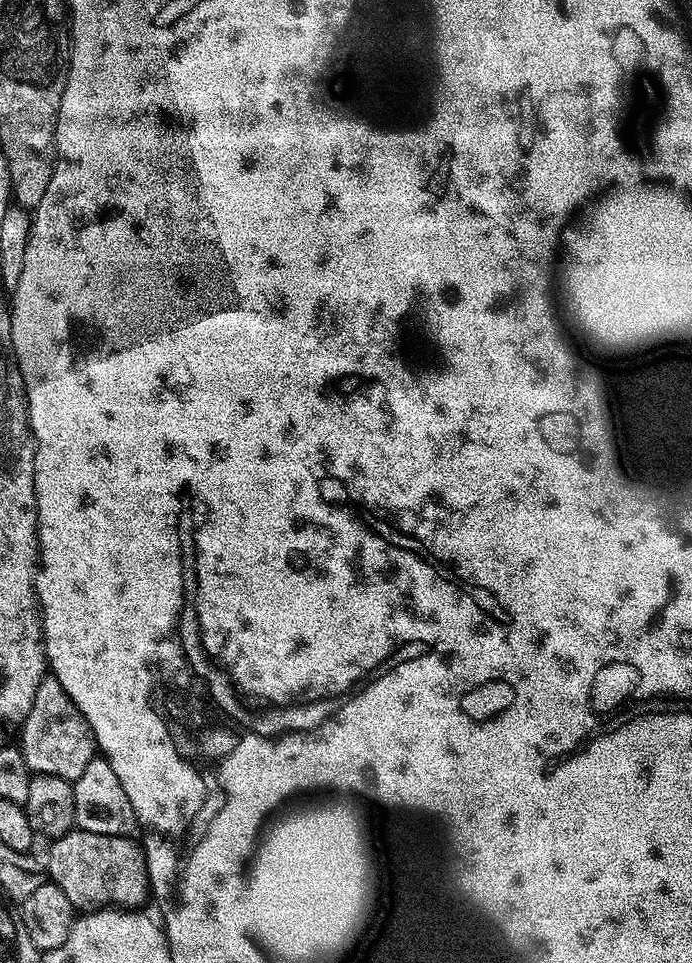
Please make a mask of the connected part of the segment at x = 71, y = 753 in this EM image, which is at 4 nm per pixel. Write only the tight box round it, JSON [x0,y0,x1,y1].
[18,674,98,782]

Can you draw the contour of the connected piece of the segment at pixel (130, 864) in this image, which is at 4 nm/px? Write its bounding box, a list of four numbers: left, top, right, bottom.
[46,830,150,914]

